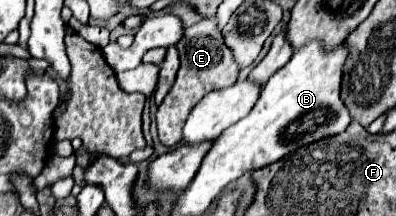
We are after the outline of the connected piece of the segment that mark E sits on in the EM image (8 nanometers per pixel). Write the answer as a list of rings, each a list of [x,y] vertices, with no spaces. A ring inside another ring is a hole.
[[[213,17],[203,19],[195,25],[191,25],[189,29],[185,29],[183,39],[177,43],[177,49],[181,53],[181,67],[179,67],[175,85],[171,87],[167,97],[161,101],[156,113],[158,137],[167,147],[173,147],[181,141],[181,127],[183,127],[189,111],[203,99],[203,95],[207,95],[213,89],[229,87],[237,81],[239,67],[233,61],[231,51],[223,43],[223,37],[215,25],[217,25],[217,21]]]

